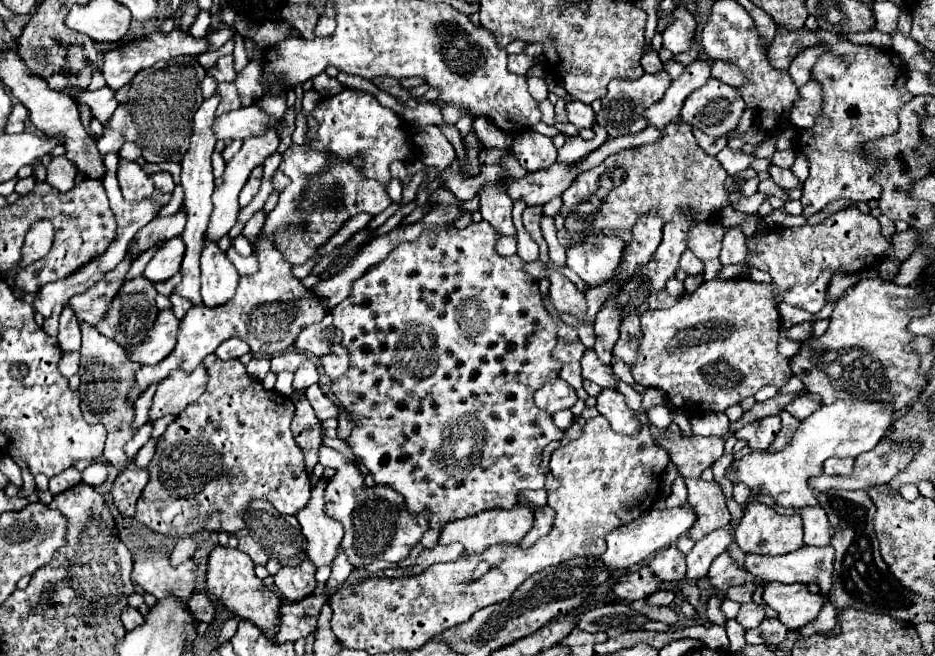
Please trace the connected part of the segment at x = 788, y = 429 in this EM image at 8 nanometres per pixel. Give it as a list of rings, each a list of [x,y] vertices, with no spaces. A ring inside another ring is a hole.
[[[783,410],[779,416],[781,416],[781,430],[777,440],[769,448],[783,448],[783,444],[787,444],[787,436],[799,426],[799,420],[795,420],[787,410]]]

